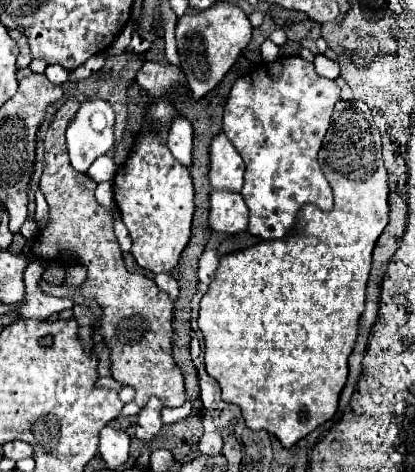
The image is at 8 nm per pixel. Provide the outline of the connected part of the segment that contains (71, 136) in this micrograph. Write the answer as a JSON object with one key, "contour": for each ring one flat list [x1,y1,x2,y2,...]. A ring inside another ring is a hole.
{"contour":[[85,99,67,127,67,151,75,171,87,173,91,163,113,147,115,113,103,99]]}

